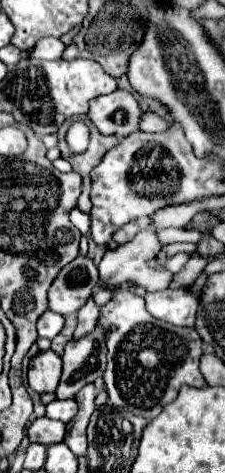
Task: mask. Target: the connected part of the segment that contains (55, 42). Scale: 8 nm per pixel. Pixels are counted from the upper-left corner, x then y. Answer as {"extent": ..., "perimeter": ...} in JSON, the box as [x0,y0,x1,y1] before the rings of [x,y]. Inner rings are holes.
{"extent":[31,36,65,60],"perimeter":[[[47,36],[47,38],[41,38],[35,44],[35,48],[31,50],[31,56],[39,58],[39,60],[59,60],[63,50],[65,50],[65,46],[63,46],[63,42],[59,38]]]}

